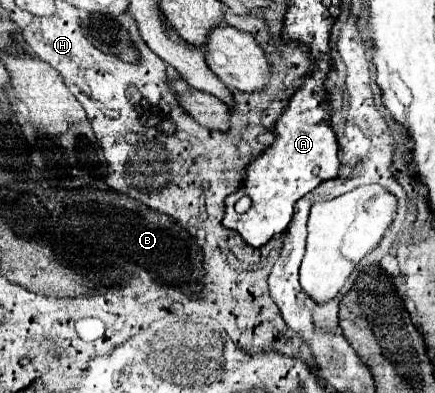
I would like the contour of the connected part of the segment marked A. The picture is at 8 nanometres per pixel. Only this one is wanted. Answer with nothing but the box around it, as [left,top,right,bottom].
[224,87,340,247]

